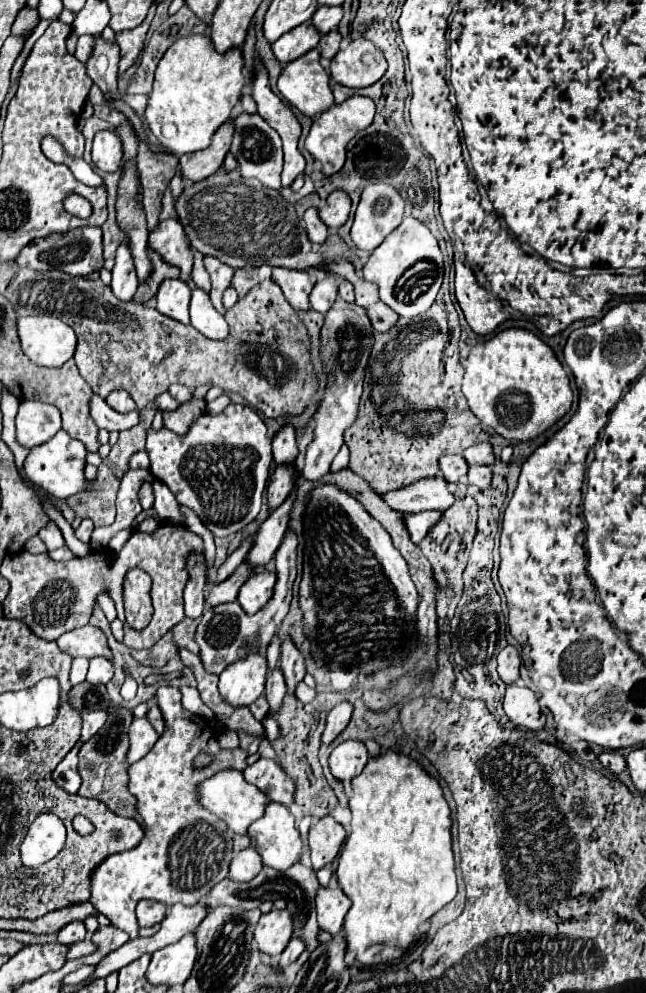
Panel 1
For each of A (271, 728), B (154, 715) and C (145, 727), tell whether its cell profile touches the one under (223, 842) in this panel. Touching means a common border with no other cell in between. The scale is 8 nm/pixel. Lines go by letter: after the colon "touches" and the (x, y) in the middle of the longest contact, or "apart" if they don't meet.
A: apart
B: touches (161, 715)
C: touches (147, 752)

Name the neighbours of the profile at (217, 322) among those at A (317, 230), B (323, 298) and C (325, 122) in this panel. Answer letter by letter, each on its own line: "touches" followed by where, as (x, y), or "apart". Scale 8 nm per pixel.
A: apart
B: apart
C: apart

